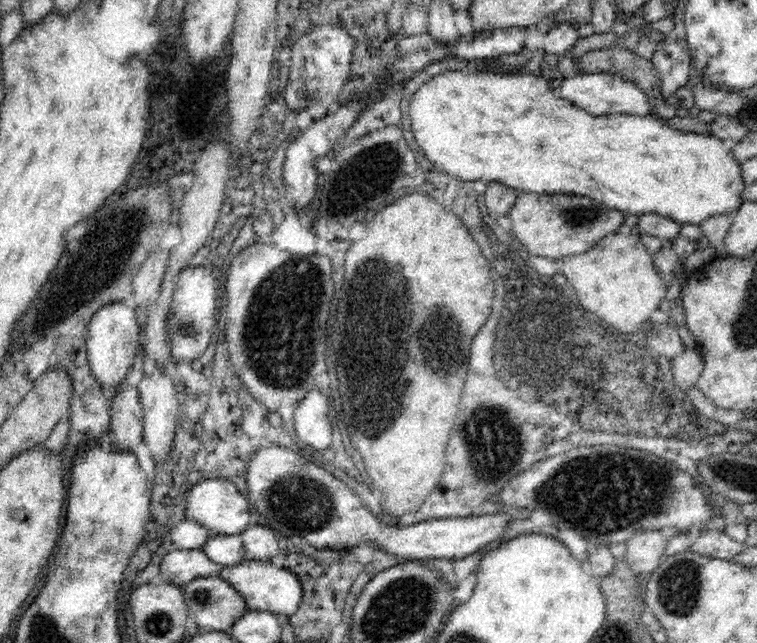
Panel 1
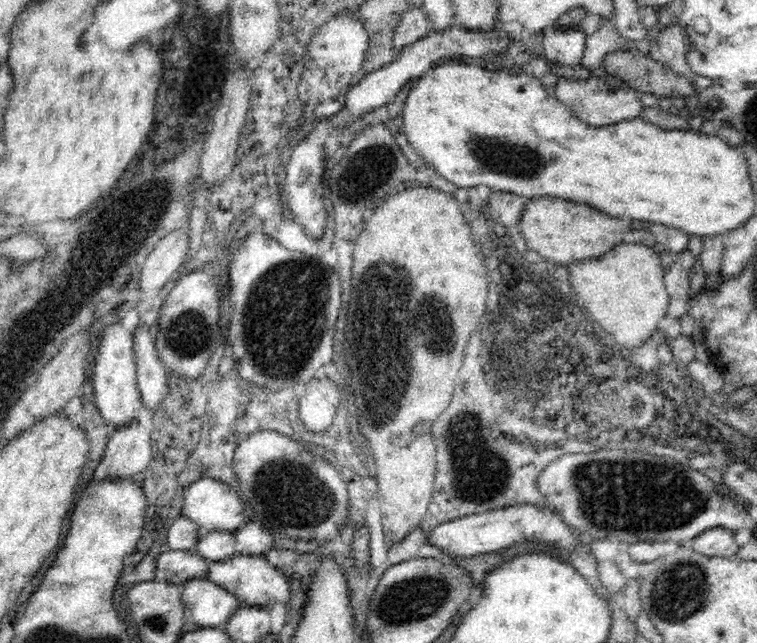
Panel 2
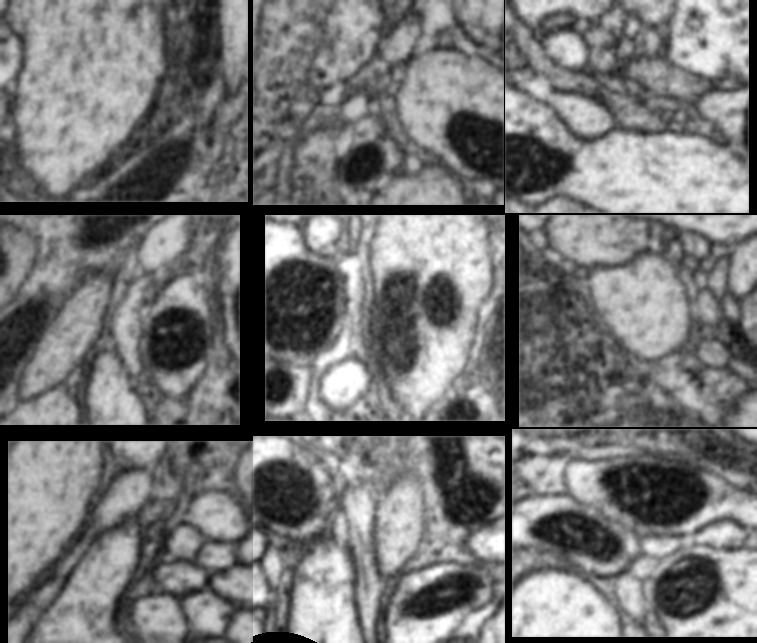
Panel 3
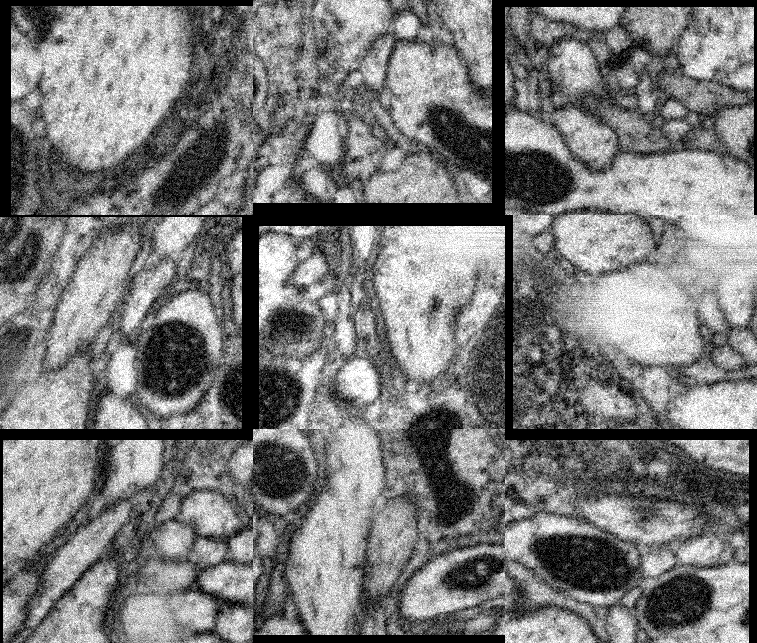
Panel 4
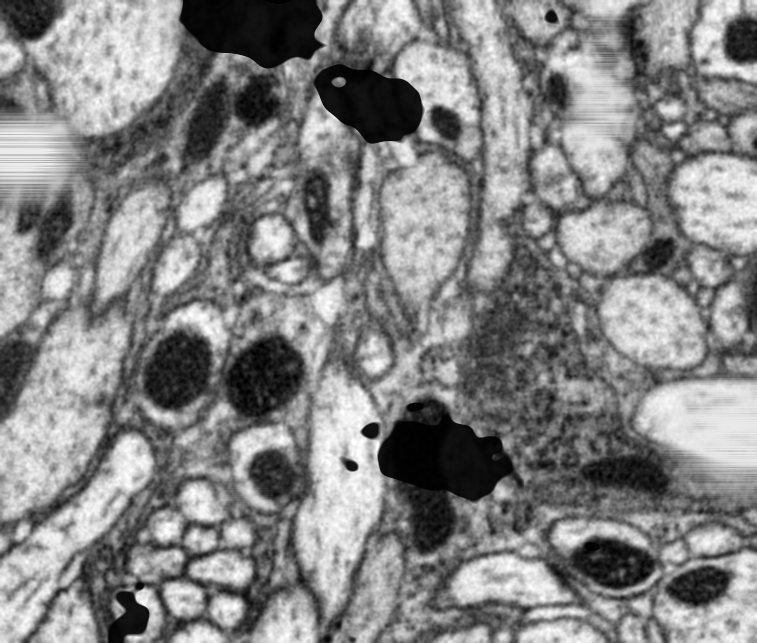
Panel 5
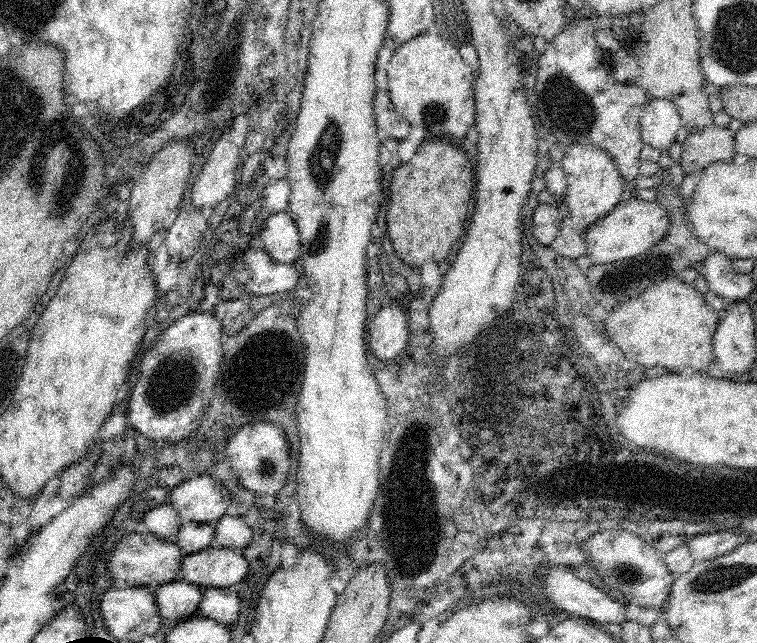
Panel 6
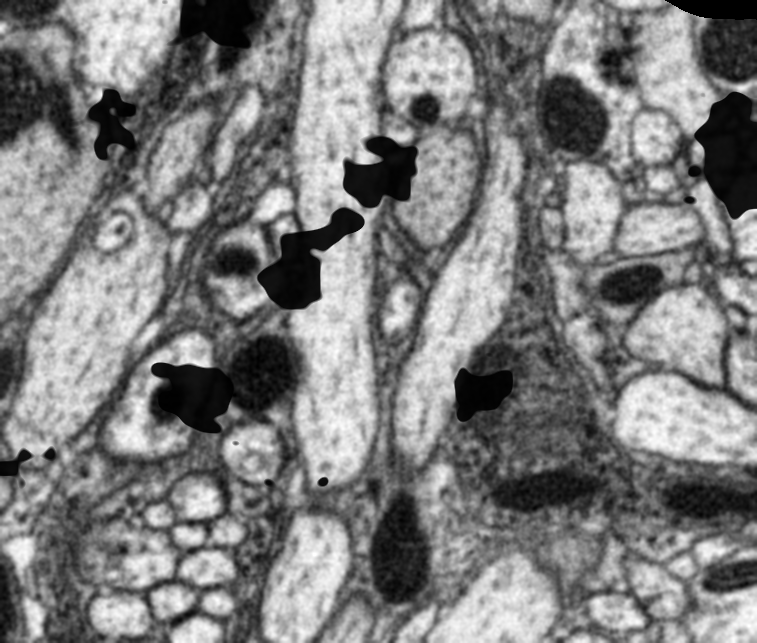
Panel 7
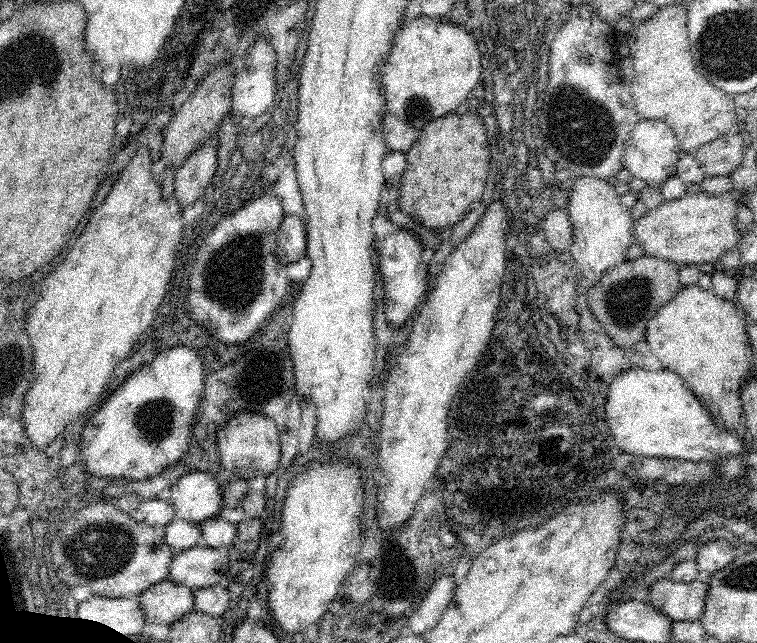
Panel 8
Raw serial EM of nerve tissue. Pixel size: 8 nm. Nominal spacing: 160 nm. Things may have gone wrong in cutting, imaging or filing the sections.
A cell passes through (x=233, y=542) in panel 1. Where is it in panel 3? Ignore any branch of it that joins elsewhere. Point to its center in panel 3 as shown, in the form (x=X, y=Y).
(x=217, y=556)

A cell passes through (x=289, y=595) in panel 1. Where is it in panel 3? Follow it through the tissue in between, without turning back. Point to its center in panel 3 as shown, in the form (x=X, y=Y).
(x=250, y=587)

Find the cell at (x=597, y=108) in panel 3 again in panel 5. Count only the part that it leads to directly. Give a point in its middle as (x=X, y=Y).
(x=599, y=159)

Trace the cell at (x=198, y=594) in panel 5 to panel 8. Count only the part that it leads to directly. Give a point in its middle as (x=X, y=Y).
(x=169, y=602)

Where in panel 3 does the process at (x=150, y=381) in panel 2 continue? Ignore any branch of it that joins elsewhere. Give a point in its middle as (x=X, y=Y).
(x=127, y=324)

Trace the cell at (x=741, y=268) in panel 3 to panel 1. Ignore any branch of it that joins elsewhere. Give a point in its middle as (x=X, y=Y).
(x=753, y=221)

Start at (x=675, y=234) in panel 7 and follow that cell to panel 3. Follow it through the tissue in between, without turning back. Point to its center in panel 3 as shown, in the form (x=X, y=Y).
(x=592, y=234)

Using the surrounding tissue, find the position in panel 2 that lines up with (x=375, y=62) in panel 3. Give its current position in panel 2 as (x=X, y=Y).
(x=376, y=72)

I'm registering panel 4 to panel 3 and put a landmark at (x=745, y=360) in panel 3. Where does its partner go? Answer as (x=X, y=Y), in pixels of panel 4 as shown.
(x=739, y=362)

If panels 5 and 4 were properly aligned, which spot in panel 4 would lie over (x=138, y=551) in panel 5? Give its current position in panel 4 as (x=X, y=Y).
(x=141, y=562)

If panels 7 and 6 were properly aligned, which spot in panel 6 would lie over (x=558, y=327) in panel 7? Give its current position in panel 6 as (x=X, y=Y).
(x=558, y=327)

